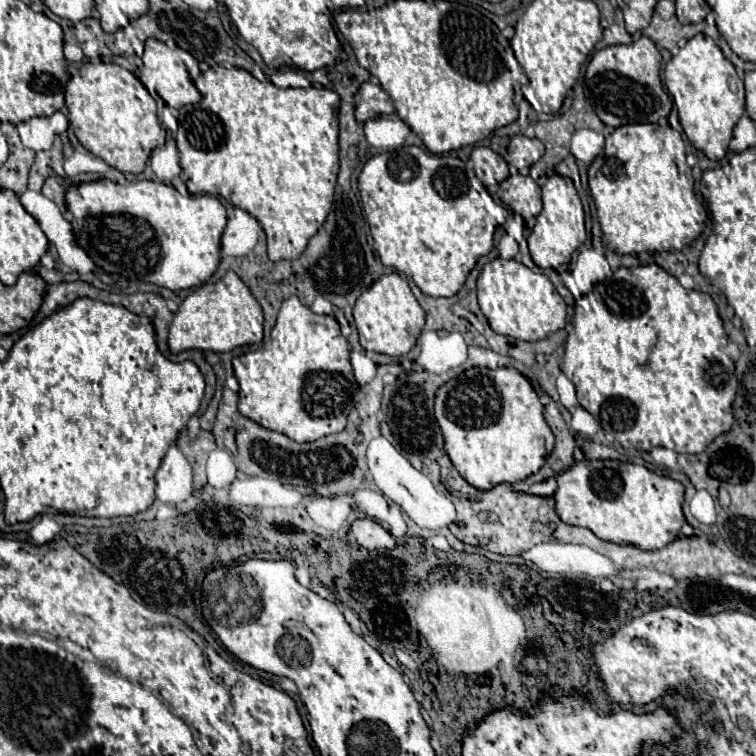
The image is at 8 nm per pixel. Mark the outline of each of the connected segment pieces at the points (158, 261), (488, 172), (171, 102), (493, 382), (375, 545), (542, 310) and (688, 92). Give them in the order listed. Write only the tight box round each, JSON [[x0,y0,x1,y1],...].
[[66,176,226,290],[470,146,508,186],[139,38,202,108],[436,368,554,490],[352,518,396,550],[478,258,566,340],[664,34,744,160]]

